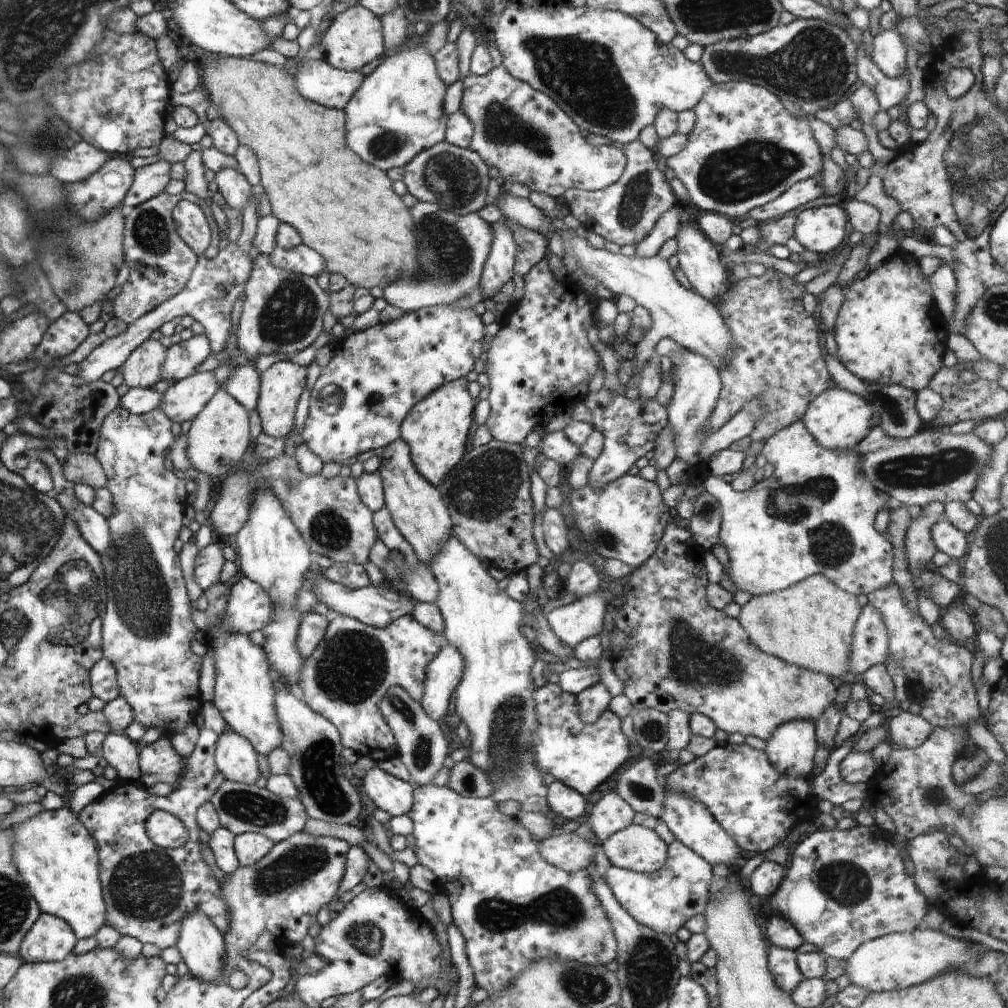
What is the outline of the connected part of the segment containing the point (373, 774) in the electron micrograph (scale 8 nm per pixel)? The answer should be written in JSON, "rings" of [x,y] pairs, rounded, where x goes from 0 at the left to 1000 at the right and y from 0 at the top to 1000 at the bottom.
{"rings":[[[375,760],[361,766],[361,772],[357,773],[362,782],[363,790],[369,793],[374,802],[385,806],[387,810],[406,808],[411,793],[411,780],[395,773],[377,763]]]}

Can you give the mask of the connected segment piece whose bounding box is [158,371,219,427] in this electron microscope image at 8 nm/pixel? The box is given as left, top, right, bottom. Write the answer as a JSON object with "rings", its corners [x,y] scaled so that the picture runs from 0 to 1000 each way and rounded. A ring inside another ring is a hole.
{"rings":[[[210,368],[192,370],[162,389],[159,406],[177,424],[191,415],[217,386]]]}

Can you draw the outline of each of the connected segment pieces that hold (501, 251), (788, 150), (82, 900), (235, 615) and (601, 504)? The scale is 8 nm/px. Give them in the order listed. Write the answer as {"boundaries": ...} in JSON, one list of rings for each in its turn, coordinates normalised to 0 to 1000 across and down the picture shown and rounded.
{"boundaries":[[[[496,220],[490,221],[488,228],[489,241],[475,280],[480,297],[488,297],[508,277],[513,249],[509,232],[502,223]]],[[[743,81],[708,82],[688,110],[690,121],[683,134],[683,143],[673,153],[663,156],[661,161],[683,188],[683,201],[693,204],[694,208],[734,216],[772,196],[787,183],[815,171],[816,153],[806,134],[802,118],[784,114],[766,90]]],[[[67,798],[56,804],[45,804],[22,817],[14,817],[15,854],[31,880],[42,906],[56,908],[68,916],[77,933],[94,929],[105,918],[106,901],[98,868],[95,834],[73,810]]],[[[240,572],[229,581],[228,597],[221,613],[221,623],[233,629],[247,630],[269,617],[271,599],[266,588],[251,575]]],[[[621,469],[613,476],[604,478],[595,485],[589,485],[583,478],[574,486],[568,484],[565,498],[567,509],[571,511],[570,521],[573,522],[573,526],[577,528],[576,530],[580,532],[579,537],[585,539],[585,542],[589,542],[589,546],[597,553],[616,556],[627,563],[637,562],[649,550],[665,516],[664,503],[659,501],[656,487],[653,485],[651,478],[643,477],[635,471]]]]}

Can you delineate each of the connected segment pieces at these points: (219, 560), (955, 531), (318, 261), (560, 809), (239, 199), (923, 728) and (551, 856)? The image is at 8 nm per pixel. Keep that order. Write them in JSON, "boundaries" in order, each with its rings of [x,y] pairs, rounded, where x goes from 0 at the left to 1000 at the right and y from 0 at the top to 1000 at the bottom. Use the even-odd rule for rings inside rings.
{"boundaries":[[[[215,534],[196,547],[193,555],[192,571],[200,585],[217,577],[217,571],[223,558]]],[[[940,515],[931,517],[924,524],[924,533],[930,546],[940,550],[944,554],[955,556],[959,550],[962,533]]],[[[302,241],[291,247],[274,245],[267,255],[270,264],[290,271],[313,276],[322,268],[320,254]]],[[[556,775],[546,777],[543,782],[543,797],[547,808],[554,814],[571,813],[573,810],[582,806],[582,793],[563,778]]],[[[222,168],[213,173],[213,179],[223,201],[240,211],[250,192],[244,176],[236,168]]],[[[900,703],[883,712],[879,720],[882,725],[881,734],[898,743],[913,740],[926,725],[926,720],[921,714],[915,709],[903,707]]],[[[558,825],[538,832],[535,844],[542,855],[568,866],[582,862],[590,855],[592,839],[587,832],[581,833],[577,828]]]]}

